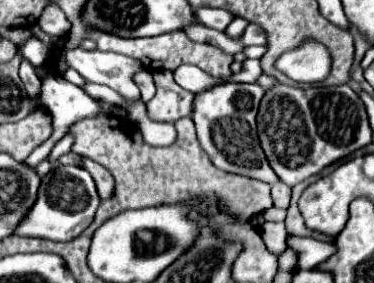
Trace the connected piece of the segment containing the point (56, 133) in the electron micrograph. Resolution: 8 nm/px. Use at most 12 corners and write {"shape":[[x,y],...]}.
{"shape":[[60,77],[42,81],[40,103],[52,115],[50,139],[26,159],[50,155],[74,123],[112,115],[112,105]]}

